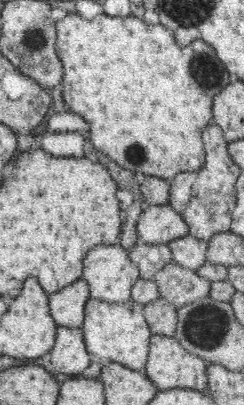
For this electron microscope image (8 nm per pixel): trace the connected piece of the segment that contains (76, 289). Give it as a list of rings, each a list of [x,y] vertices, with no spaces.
[[[81,278],[57,293],[48,294],[49,311],[56,325],[70,328],[83,327],[85,303],[89,301],[89,286]]]

